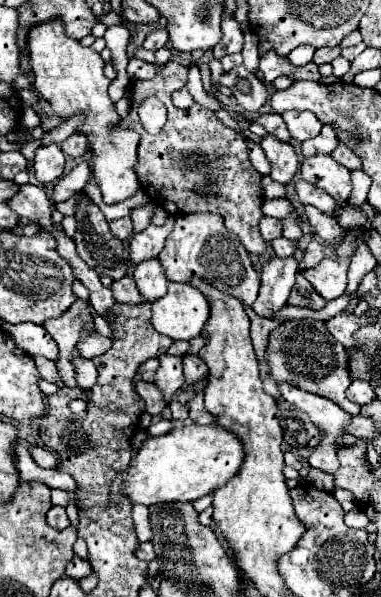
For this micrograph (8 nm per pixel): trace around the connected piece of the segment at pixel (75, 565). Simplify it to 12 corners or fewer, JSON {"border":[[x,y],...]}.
{"border":[[78,556],[68,562],[64,574],[82,580],[92,574],[88,560]]}

